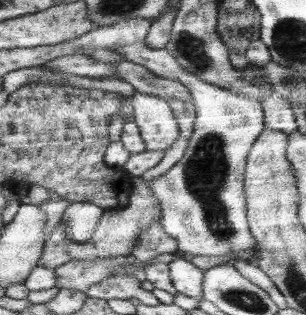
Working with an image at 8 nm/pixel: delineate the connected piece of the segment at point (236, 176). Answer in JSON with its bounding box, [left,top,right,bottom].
[110,41,266,263]

